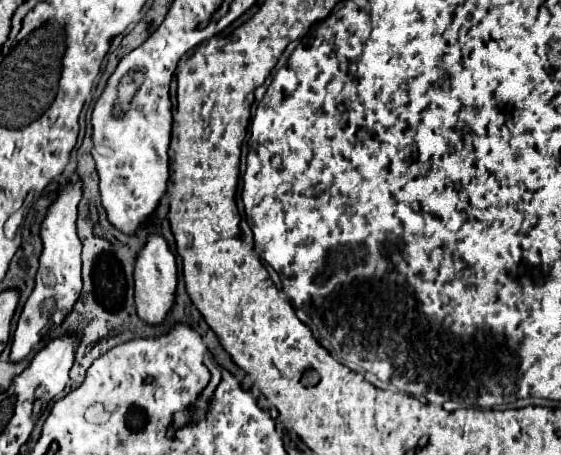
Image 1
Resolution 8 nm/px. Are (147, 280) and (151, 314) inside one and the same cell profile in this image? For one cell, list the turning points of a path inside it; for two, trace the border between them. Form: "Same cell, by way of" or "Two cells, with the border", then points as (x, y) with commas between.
Same cell, by way of (154, 297)

